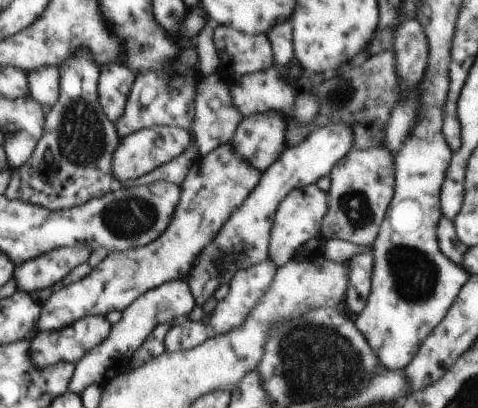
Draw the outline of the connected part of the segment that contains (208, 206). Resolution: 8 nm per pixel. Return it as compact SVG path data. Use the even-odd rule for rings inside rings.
M230 144L218 147L208 156L201 156L182 182L181 197L168 230L145 247L108 253L88 276L51 294L42 305L36 322L38 333L62 330L80 318L107 316L114 310L123 311L148 290L176 278L184 278L202 248L214 240L216 232L246 200L258 180L258 170L246 160L238 158Z

